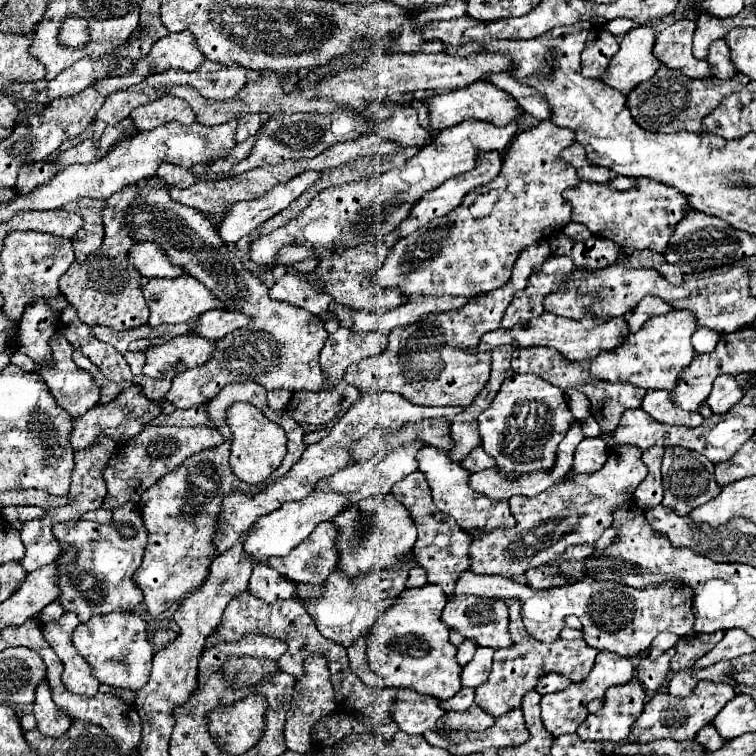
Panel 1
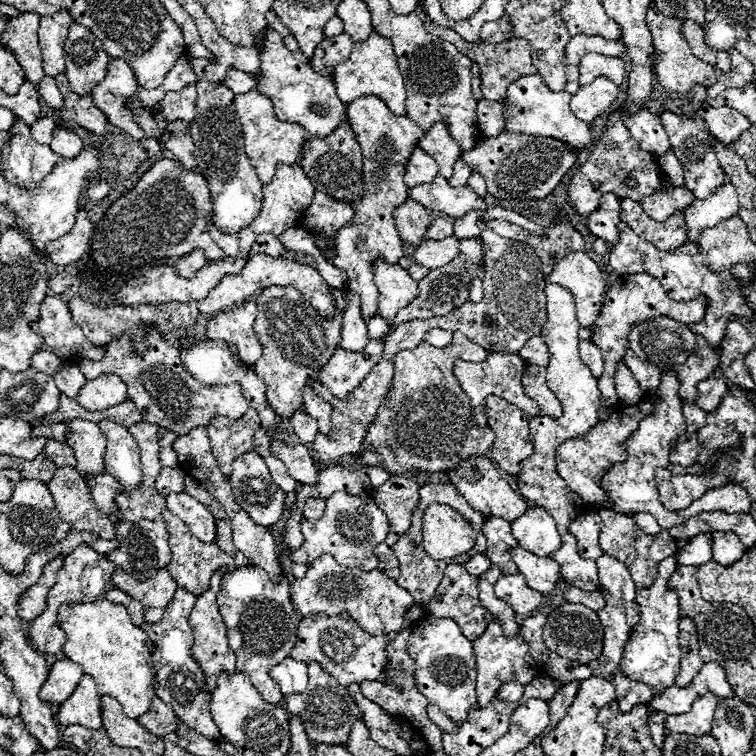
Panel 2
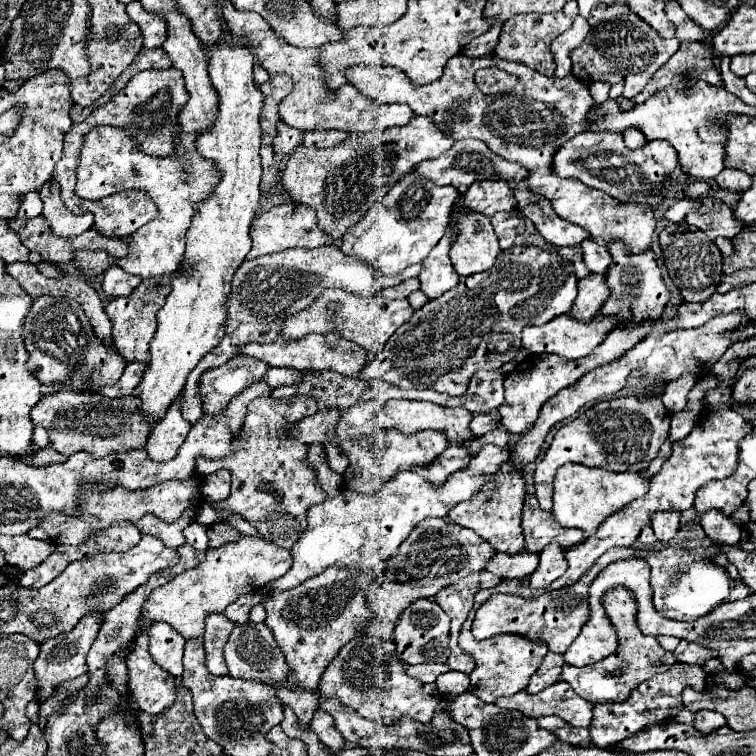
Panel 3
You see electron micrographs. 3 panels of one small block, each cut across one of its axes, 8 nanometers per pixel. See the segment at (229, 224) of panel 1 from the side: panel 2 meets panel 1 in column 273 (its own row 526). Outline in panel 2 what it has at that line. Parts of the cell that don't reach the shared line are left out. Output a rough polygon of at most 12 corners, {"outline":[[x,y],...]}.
{"outline":[[170,492],[166,508],[202,542],[216,542],[216,522],[196,498]]}

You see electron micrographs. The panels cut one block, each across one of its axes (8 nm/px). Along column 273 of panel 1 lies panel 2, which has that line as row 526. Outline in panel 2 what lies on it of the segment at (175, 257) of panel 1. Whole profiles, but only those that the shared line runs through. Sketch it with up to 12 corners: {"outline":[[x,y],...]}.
{"outline":[[336,492],[318,522],[302,518],[292,562],[330,554],[374,570],[390,524],[372,498]]}

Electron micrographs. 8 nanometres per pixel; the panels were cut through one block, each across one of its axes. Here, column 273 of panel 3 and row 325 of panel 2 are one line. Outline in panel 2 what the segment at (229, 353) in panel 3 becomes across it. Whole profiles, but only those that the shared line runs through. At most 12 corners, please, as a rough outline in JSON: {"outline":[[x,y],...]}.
{"outline":[[292,286],[258,296],[254,370],[282,422],[340,342],[336,318]]}

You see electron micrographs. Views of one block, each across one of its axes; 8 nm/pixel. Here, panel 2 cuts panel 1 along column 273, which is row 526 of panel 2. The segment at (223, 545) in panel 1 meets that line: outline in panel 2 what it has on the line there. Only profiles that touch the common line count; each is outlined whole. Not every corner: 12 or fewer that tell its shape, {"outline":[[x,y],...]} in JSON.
{"outline":[[500,516],[484,522],[484,554],[504,576],[516,574],[512,524]]}

